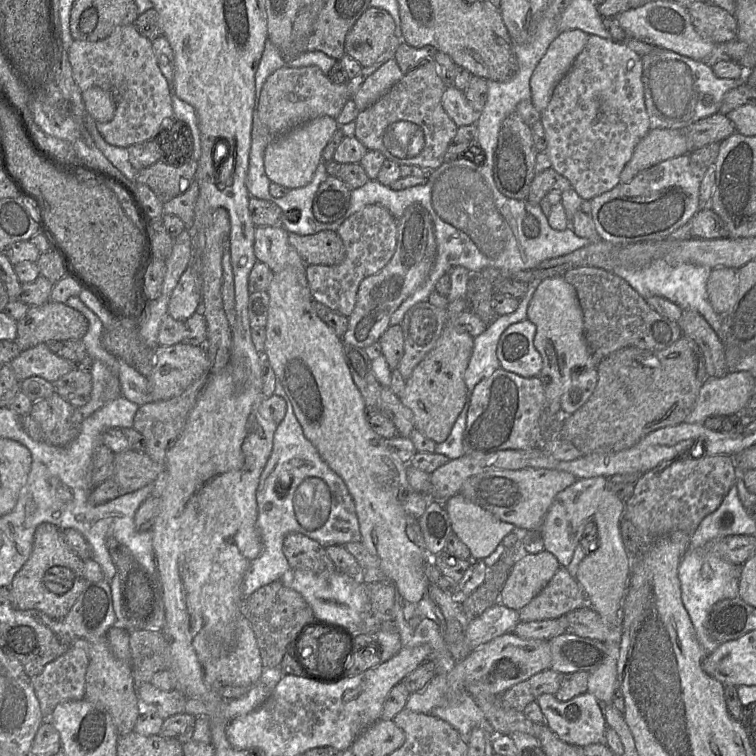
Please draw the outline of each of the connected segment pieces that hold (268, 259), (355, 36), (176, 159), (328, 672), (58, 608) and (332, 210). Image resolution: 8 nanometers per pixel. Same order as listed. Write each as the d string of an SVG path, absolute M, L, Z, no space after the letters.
M282 226L255 228L254 254L257 261L266 264L273 273L304 263L290 245L288 235L289 233Z
M369 7L347 32L345 54L361 67L370 66L386 50L394 31L394 20L386 10Z
M172 120L157 136L162 151L162 161L181 166L193 158L193 137L189 126L183 121Z
M344 631L323 636L318 647L318 669L313 672L327 678L338 676L343 671L350 653L351 637Z
M51 523L37 526L28 560L8 587L13 605L19 610L37 610L55 620L62 620L73 607L87 579L84 561L65 543L62 530Z
M328 175L315 193L312 211L321 223L332 223L341 218L350 205L351 190L340 179Z

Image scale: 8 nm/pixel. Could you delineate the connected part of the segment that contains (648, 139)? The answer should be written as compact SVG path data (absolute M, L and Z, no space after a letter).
M681 129L650 130L636 145L631 159L620 174L620 183L628 183L639 172L687 153L687 139Z

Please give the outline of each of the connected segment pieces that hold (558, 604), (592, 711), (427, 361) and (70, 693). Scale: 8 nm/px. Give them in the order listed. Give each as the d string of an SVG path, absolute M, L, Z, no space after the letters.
M560 567L541 592L519 611L520 621L556 619L587 604L578 580Z
M586 691L569 701L559 701L554 694L544 693L537 703L545 716L545 725L564 743L585 747L590 744L603 744L605 730L608 727L598 705L598 699Z
M450 318L435 347L413 369L405 381L405 388L399 396L400 402L411 412L414 429L420 431L436 444L449 436L455 421L464 408L467 388L464 380L474 346L474 337L455 329Z
M74 639L63 655L45 665L42 672L32 678L35 694L40 704L41 714L48 720L55 707L63 702L85 698L85 675L89 664L89 643L85 639Z

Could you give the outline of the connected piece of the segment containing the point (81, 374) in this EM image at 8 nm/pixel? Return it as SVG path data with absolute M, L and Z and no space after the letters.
M71 370L53 382L55 393L63 400L80 408L86 405L92 392L92 376L89 371Z

